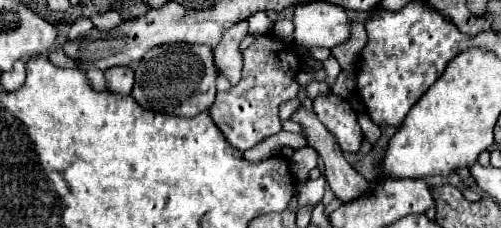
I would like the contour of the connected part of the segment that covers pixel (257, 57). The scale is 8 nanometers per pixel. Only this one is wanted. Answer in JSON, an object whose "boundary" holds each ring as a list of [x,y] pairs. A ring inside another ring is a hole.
{"boundary":[[[261,35],[257,41],[245,49],[243,77],[237,85],[231,85],[221,73],[217,77],[217,99],[209,113],[217,127],[223,131],[225,139],[239,151],[251,149],[263,139],[281,131],[279,105],[295,99],[299,85],[295,75],[301,71],[301,61],[295,55],[295,47],[279,41],[273,35]]]}

